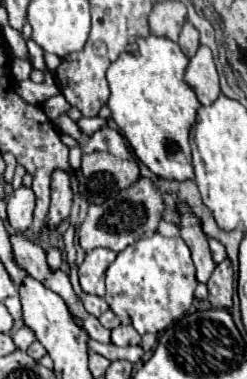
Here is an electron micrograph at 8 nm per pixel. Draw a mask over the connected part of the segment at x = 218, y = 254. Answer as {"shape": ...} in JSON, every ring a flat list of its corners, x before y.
{"shape":[[208,239,208,243,210,243,210,251,212,251,214,263,222,263,222,261,226,259,226,249,224,249,224,245,222,245,220,241,216,241,216,239]]}

